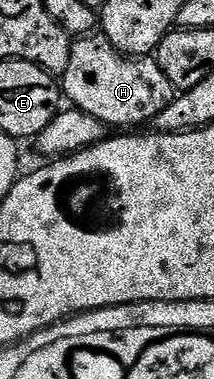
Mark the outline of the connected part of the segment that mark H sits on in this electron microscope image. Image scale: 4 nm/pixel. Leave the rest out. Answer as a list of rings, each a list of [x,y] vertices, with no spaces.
[[[92,32],[90,34],[78,35],[71,43],[69,52],[69,68],[61,75],[61,94],[67,98],[74,109],[85,112],[97,120],[101,120],[108,128],[123,126],[119,128],[139,128],[142,122],[154,123],[155,117],[169,104],[175,101],[177,91],[174,84],[161,72],[158,61],[151,56],[128,56],[123,54],[102,32]]]

